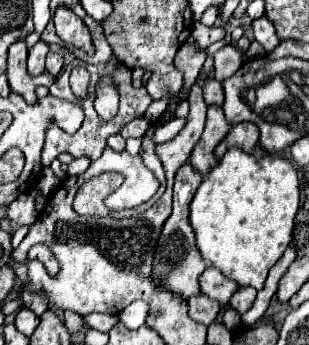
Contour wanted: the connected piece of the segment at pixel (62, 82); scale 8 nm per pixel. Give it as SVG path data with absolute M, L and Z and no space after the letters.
M74 60L58 78L56 78L56 82L50 86L50 94L54 94L54 96L58 98L67 98L70 101L75 101L78 103L78 100L75 99L74 94L72 94L72 90L70 90L70 86L68 86L68 76L70 76L70 68L72 66L78 66L78 64L82 64L82 62L78 62L78 60Z

